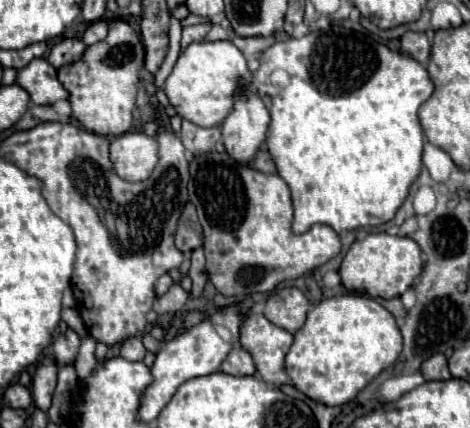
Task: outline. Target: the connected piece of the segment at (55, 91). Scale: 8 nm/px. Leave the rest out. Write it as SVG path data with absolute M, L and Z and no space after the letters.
M36 58L24 66L24 70L18 70L16 84L30 94L34 104L52 104L56 100L68 98L68 92L58 82L56 68L44 58Z

